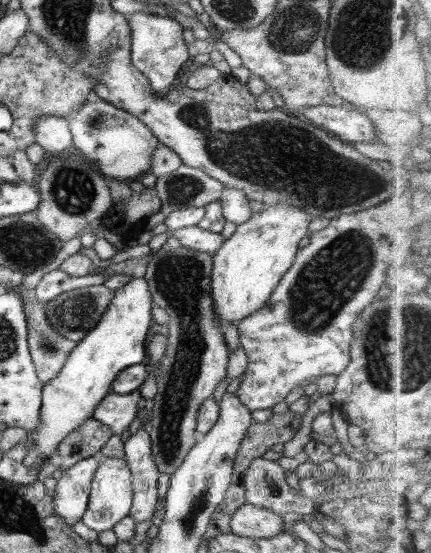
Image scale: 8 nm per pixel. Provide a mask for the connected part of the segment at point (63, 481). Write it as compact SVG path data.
M94 455L79 460L63 470L61 478L57 480L53 504L57 516L61 516L67 526L74 527L87 510L91 481L101 457Z

